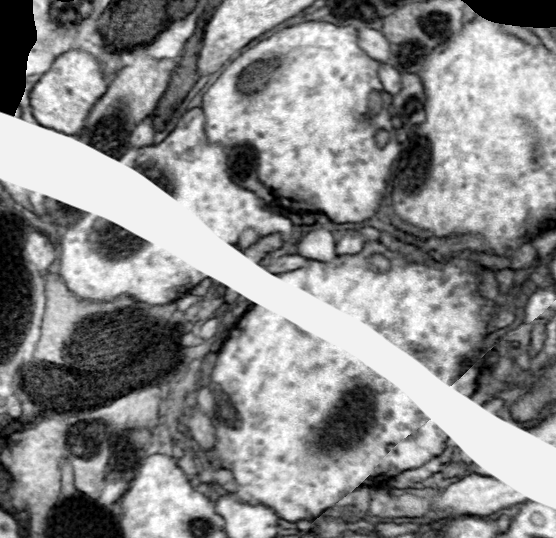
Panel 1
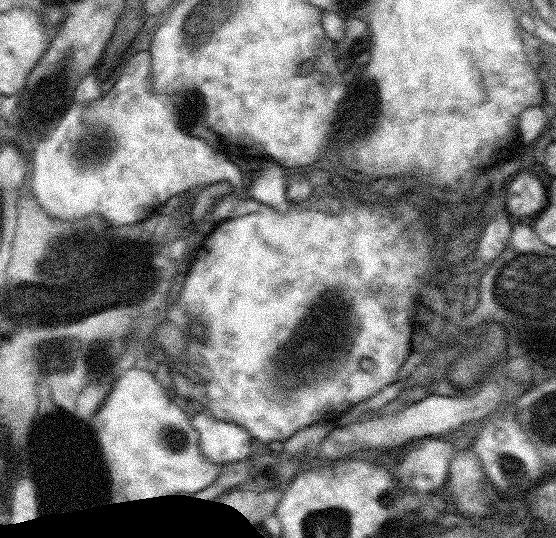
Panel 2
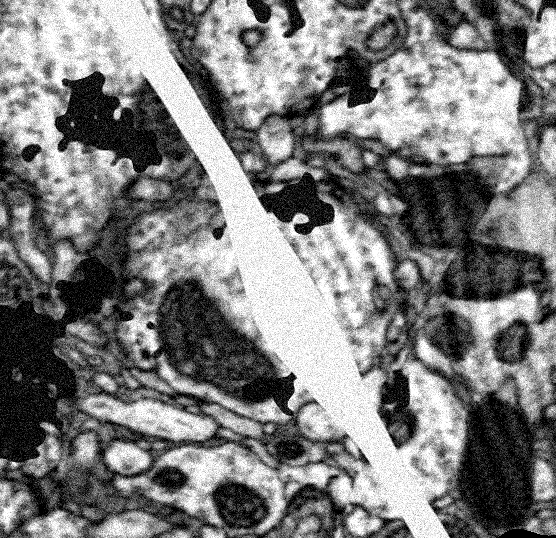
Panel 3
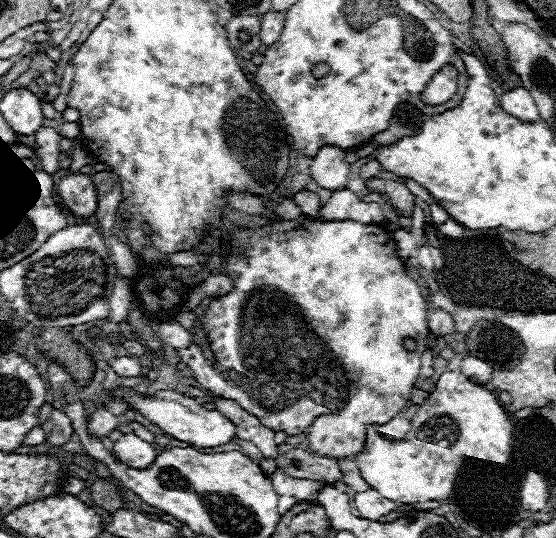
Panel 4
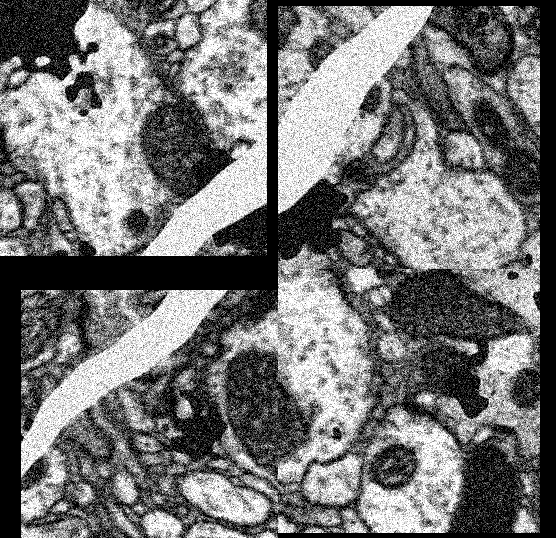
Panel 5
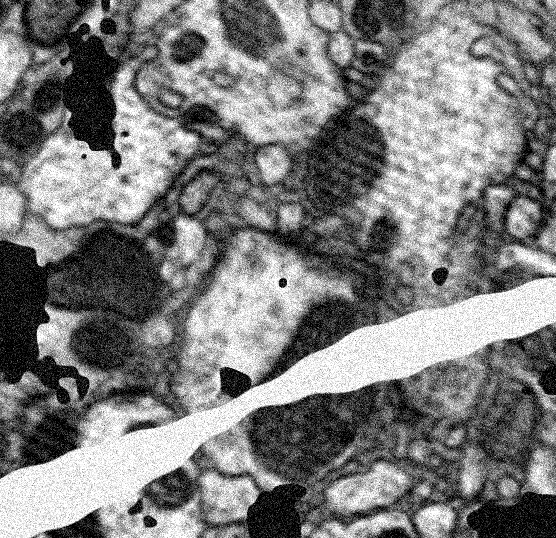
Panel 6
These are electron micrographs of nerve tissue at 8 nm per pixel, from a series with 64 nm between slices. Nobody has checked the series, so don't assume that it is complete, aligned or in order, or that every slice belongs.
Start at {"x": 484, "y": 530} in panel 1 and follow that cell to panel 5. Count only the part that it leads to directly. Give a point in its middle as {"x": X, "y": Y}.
{"x": 160, "y": 527}

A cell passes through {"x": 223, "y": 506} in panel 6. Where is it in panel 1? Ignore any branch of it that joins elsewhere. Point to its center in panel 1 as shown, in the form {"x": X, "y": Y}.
{"x": 246, "y": 524}

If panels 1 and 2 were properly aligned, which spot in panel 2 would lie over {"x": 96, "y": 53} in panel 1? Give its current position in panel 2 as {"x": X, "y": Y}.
{"x": 39, "y": 6}

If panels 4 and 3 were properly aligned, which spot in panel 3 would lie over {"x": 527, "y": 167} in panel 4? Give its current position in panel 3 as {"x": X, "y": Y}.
{"x": 486, "y": 100}

